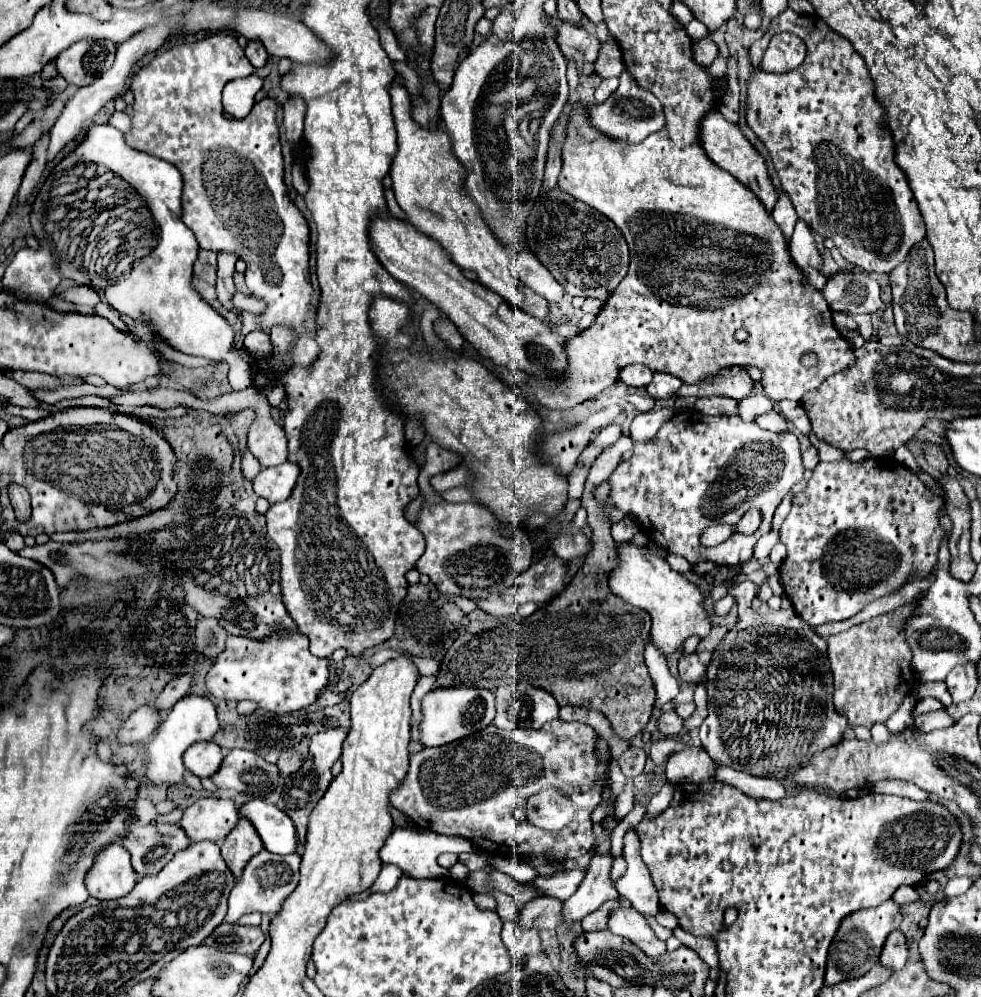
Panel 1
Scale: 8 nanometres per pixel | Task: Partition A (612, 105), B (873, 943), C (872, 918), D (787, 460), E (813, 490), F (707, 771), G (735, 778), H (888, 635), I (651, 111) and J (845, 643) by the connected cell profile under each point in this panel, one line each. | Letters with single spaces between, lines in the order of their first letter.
A I
B C
D
E
F
G
H J

